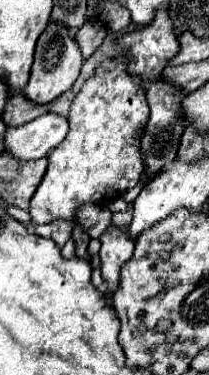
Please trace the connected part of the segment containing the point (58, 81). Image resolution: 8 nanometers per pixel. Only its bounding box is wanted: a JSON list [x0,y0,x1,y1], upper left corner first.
[23,22,83,104]

